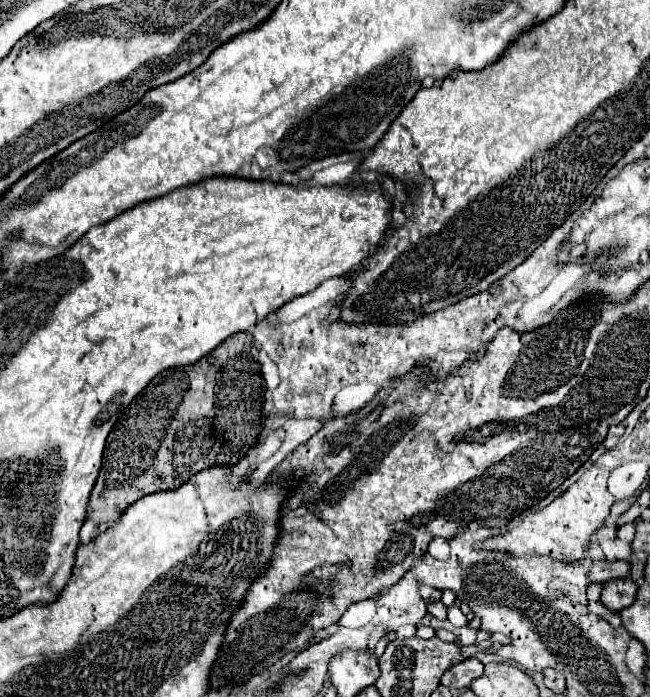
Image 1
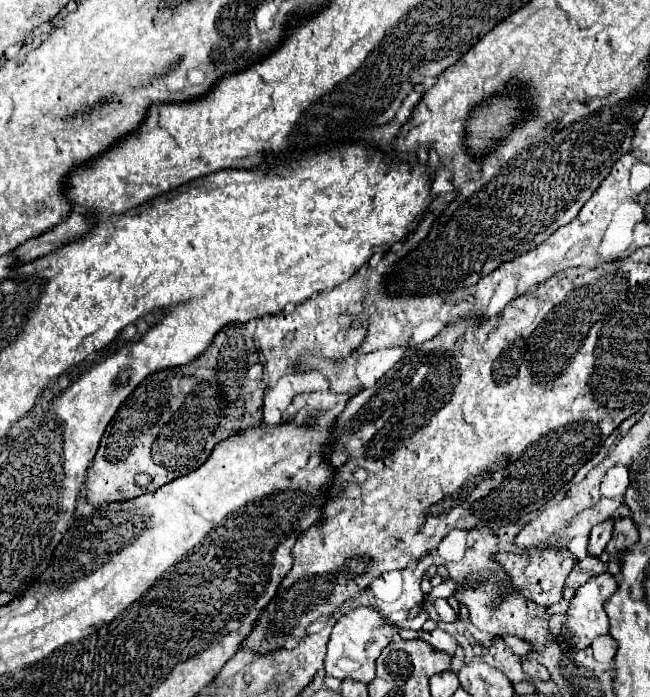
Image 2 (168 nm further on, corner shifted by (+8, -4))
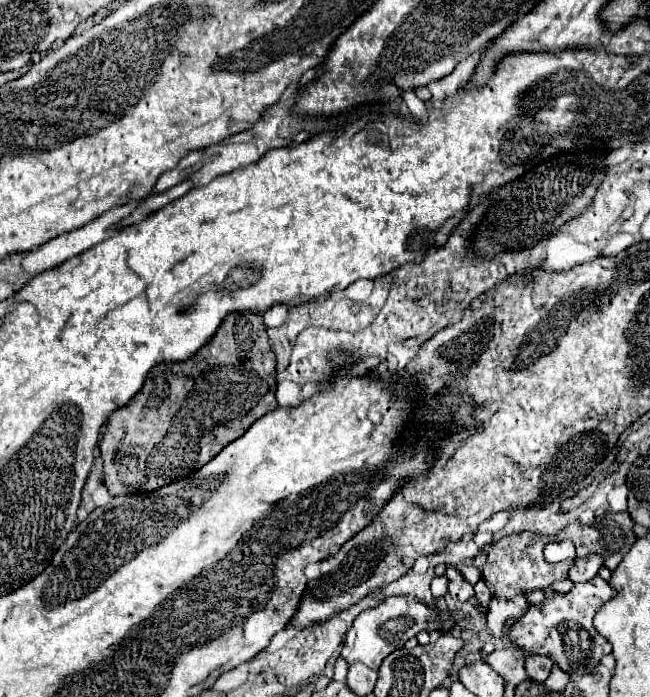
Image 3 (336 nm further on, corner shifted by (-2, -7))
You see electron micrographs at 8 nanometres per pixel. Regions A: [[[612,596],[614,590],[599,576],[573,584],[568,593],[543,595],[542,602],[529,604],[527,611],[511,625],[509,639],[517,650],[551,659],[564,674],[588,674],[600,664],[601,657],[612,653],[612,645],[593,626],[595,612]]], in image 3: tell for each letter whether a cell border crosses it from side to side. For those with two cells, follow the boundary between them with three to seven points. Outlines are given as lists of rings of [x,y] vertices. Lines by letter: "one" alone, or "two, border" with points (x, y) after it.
A: one

